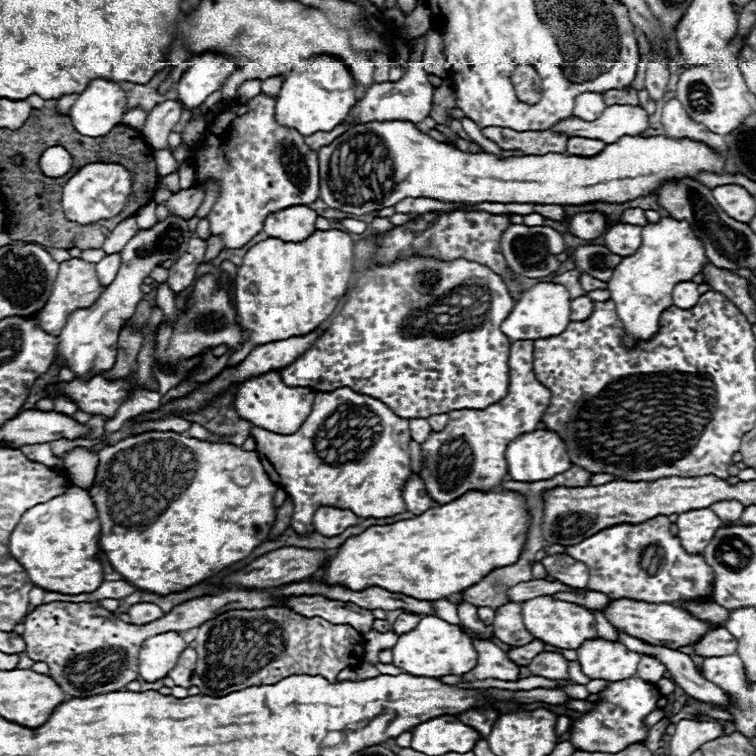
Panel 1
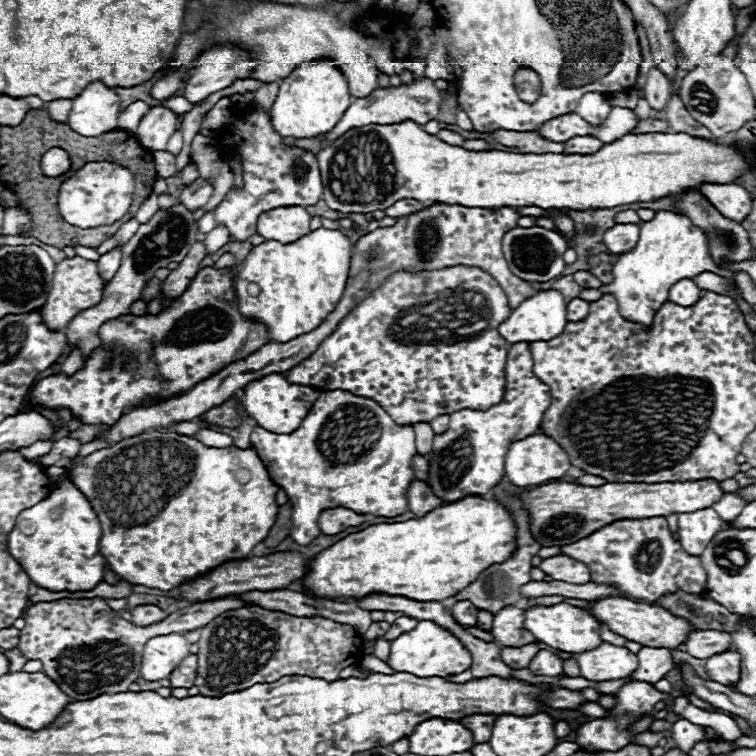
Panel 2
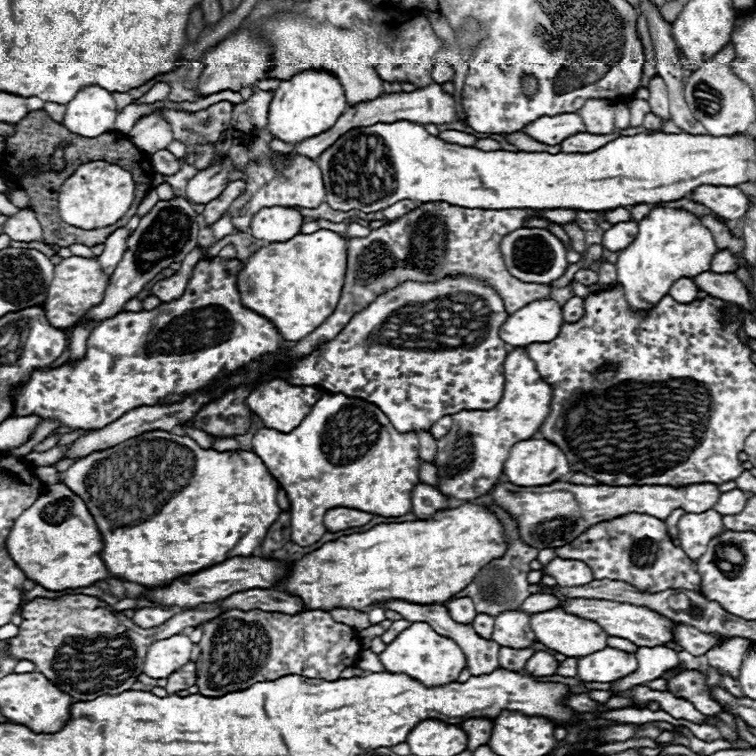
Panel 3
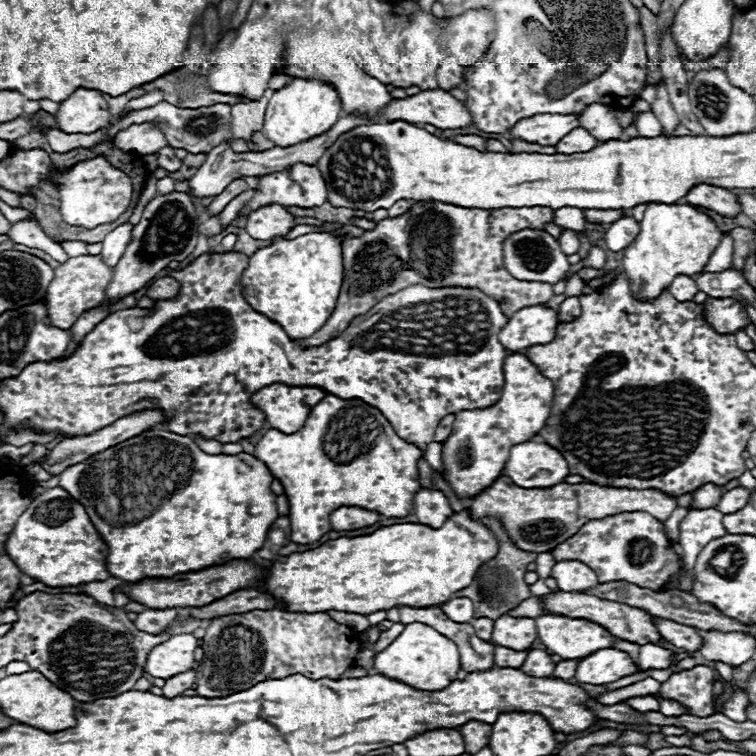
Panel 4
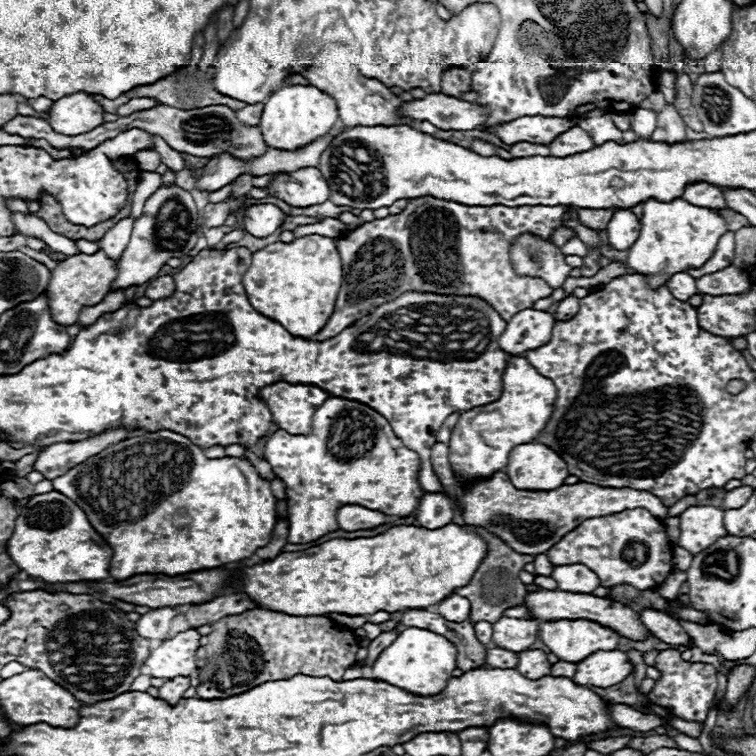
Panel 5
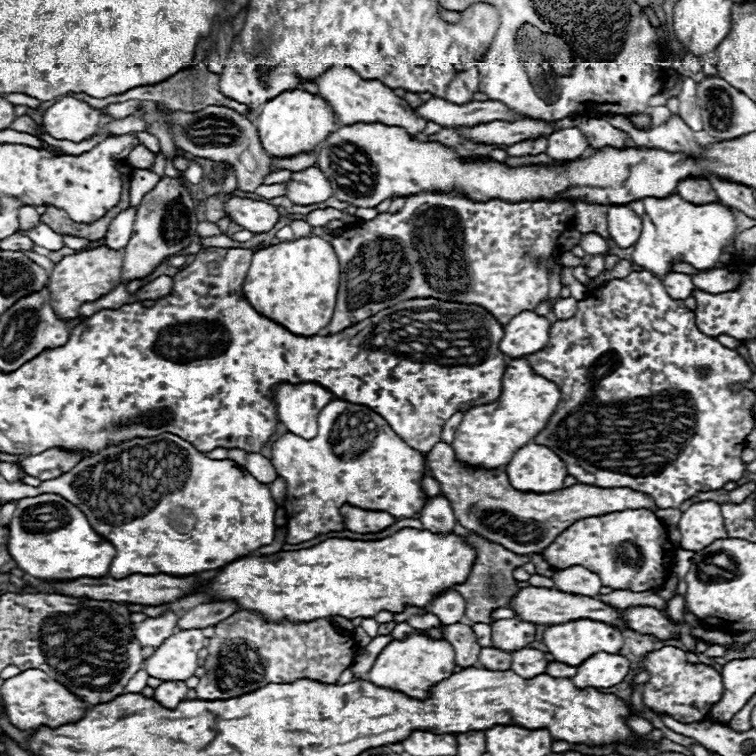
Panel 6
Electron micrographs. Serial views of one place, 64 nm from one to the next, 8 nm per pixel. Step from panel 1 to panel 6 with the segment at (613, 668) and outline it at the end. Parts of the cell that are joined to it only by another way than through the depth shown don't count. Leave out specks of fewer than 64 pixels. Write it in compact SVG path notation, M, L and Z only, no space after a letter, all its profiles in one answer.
M598 652L578 666L572 678L578 688L610 688L620 684L630 670L630 662L620 654Z

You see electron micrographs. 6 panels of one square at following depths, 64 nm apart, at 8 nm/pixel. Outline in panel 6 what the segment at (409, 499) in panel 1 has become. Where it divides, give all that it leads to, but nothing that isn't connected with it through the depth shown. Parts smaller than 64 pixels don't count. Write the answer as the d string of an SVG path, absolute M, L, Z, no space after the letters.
M442 494L434 498L426 498L426 504L420 510L418 518L424 524L424 530L430 530L430 532L450 532L456 522L454 510Z

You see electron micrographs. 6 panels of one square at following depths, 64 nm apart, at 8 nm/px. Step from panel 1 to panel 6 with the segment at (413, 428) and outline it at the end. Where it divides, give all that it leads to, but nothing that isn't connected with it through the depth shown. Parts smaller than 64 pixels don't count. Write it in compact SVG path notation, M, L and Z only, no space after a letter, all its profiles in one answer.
M446 442L434 444L428 454L426 466L432 476L438 480L442 488L442 496L450 500L454 508L456 520L488 540L502 544L518 554L540 554L548 548L558 534L570 528L576 520L588 516L600 516L608 512L620 512L628 508L648 508L656 510L656 502L642 492L630 488L598 488L590 484L574 484L562 490L554 490L548 494L536 492L520 492L510 486L504 470L484 470L484 468L468 468L454 458L454 450Z

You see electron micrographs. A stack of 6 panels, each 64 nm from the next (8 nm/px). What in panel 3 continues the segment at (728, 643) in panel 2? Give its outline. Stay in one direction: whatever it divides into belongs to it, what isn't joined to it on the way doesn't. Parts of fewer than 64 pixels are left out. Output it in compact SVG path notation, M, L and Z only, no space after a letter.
M678 624L674 634L676 634L676 644L682 646L692 656L704 656L710 648L714 648L720 642L718 634L700 632L700 630L686 626L686 624Z

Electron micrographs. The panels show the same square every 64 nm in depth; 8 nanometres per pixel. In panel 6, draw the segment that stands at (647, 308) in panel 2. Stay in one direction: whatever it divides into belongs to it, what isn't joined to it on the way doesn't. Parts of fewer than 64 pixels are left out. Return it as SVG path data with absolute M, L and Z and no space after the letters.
M672 194L668 198L644 198L642 202L642 234L634 244L632 264L648 270L656 278L664 278L670 272L672 264L678 262L692 264L698 270L712 268L724 246L734 242L734 214L720 202L696 206L682 200L678 194Z

